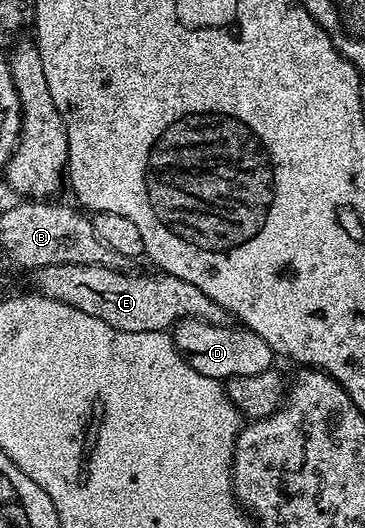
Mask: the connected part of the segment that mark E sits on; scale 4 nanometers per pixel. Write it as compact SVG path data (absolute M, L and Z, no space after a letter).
M58 264L42 266L35 271L35 289L45 298L53 298L62 304L70 304L70 308L78 308L78 312L86 312L86 316L98 316L98 320L106 320L110 328L118 328L122 332L168 332L181 318L197 318L215 326L223 326L230 316L206 292L194 288L186 280L178 276L170 276L163 272L152 274L128 274L124 270L111 270L105 266L83 266L82 264Z

